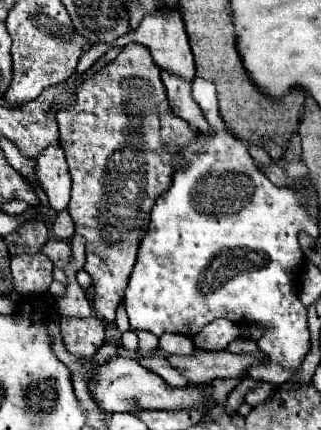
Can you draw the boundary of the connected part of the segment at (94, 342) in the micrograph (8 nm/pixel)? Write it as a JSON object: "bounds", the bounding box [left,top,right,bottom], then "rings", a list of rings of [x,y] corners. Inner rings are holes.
{"bounds":[60,316,104,358],"rings":[[[96,316],[90,318],[60,318],[64,346],[78,358],[92,358],[104,344],[104,322]]]}

